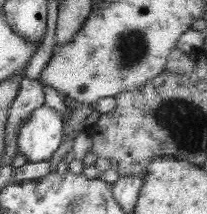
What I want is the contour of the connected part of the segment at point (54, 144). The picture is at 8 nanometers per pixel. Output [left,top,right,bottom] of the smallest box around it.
[16,106,64,163]

